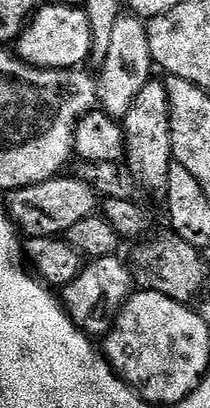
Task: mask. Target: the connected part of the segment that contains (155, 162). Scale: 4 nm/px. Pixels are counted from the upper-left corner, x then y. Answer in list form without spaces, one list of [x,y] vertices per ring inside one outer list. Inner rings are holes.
[[[149,81],[138,97],[134,97],[134,105],[130,105],[130,113],[122,120],[124,129],[124,150],[130,173],[135,175],[136,182],[148,191],[167,192],[168,174],[174,162],[172,158],[172,134],[170,133],[170,113],[168,112],[168,94],[163,82]]]

